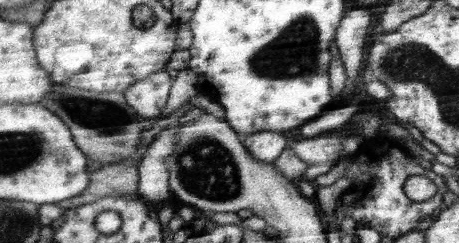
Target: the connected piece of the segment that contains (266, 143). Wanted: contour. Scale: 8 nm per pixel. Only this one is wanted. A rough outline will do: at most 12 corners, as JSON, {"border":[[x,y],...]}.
{"border":[[281,133],[242,136],[251,156],[274,163],[289,146]]}

